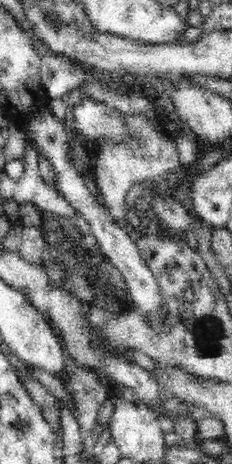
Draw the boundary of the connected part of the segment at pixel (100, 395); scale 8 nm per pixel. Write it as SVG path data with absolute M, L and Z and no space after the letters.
M68 362L69 370L74 370L74 384L66 384L69 392L74 396L76 412L74 416L80 425L82 438L90 436L96 430L96 418L102 404L108 400L108 390L103 386L101 378L74 364Z

